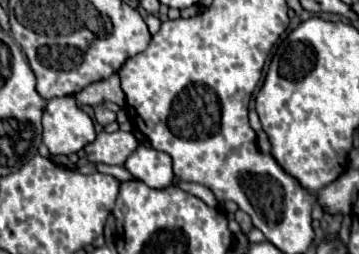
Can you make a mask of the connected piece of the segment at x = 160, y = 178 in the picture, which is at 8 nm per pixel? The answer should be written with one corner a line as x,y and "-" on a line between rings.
145,145
137,147
137,151
125,161
125,167
135,179
143,181
153,189
165,189
173,185
175,179
171,169
171,157

